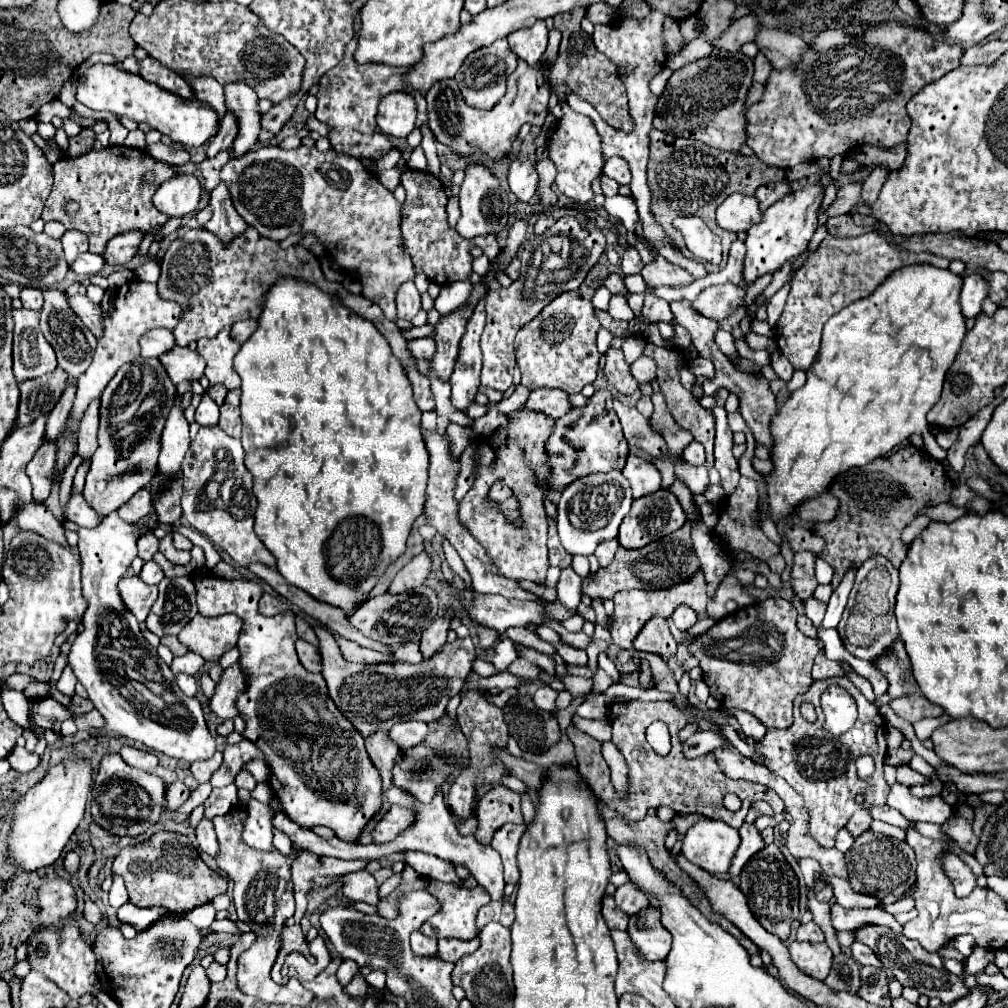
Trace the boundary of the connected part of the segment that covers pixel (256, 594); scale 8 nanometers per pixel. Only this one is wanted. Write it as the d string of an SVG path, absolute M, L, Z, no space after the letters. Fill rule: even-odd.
M195 572L193 584L197 586L197 608L199 614L237 614L243 620L243 630L237 642L239 650L239 664L247 676L247 688L237 698L239 716L245 720L243 738L251 740L265 758L269 768L269 786L275 798L281 804L281 810L287 814L291 822L299 828L311 830L315 826L327 826L335 832L335 836L343 842L357 842L367 822L381 810L383 802L383 788L381 776L369 754L365 752L365 738L349 720L337 710L333 704L327 684L321 674L307 672L295 652L297 632L295 632L295 616L293 614L277 614L277 616L263 616L259 612L259 598L263 588L259 582L241 576L239 580L225 580L215 576L213 572ZM343 796L349 796L349 802L341 802Z

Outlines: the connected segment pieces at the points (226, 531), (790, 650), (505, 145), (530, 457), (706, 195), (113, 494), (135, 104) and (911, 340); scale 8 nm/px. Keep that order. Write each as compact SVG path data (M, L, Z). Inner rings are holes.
M203 426L185 454L185 464L181 464L183 516L191 524L191 528L207 536L221 550L225 550L239 566L245 568L251 562L263 562L267 566L275 566L275 558L253 532L253 514L257 500L251 490L253 488L251 474L243 462L245 462L245 450L241 446L241 440L231 438L219 426ZM209 482L217 482L221 486L219 498L207 498L205 488Z
M767 598L761 604L739 608L733 614L717 620L705 634L697 640L687 640L689 654L699 660L703 670L703 682L709 686L711 696L715 696L723 706L741 708L759 718L767 728L787 728L793 722L793 698L805 694L811 686L811 666L815 656L823 650L819 638L805 636L797 624L797 610L785 598Z
M519 60L517 70L507 78L507 94L489 112L467 106L461 98L455 80L441 80L433 84L429 94L425 96L429 112L429 128L433 130L435 138L441 144L445 144L463 158L473 158L477 152L483 152L493 162L501 162L503 156L511 152L511 144L525 122L539 128L543 126L545 116L549 114L547 110L549 88L545 84L547 72L549 70L545 70L543 66L529 66L523 60Z
M519 408L511 412L511 420L507 428L499 428L497 434L485 438L479 444L479 458L475 464L475 484L461 500L459 520L469 532L479 540L479 544L487 550L487 554L495 560L503 576L511 580L531 580L537 584L545 584L545 572L549 568L547 562L547 514L543 508L543 492L547 490L547 452L545 440L553 432L555 420L533 410ZM533 474L537 474L539 482L533 482ZM505 480L505 484L517 494L521 502L521 520L523 526L515 528L509 520L497 510L497 504L487 498L493 482Z
M661 130L649 132L649 164L647 164L647 176L649 176L649 190L653 192L653 216L665 228L669 236L673 236L671 222L677 216L699 216L705 220L705 224L719 234L723 242L723 258L727 258L729 244L733 242L733 232L723 232L715 224L715 208L725 200L725 196L733 192L745 192L755 194L755 190L761 184L785 180L785 170L781 168L769 168L757 160L757 156L741 156L735 152L721 152L717 148L711 148L703 142L691 140L691 138L675 138L671 134L665 134Z
M139 358L133 360L117 370L113 380L107 384L103 396L101 396L101 424L99 424L99 438L97 438L97 452L91 458L91 468L85 478L83 496L93 510L99 512L99 516L107 516L109 512L123 506L137 490L141 490L147 482L151 482L155 468L157 468L157 456L159 456L159 444L163 424L167 420L167 414L171 410L171 404L175 400L175 384L169 380L165 368L157 358ZM139 466L141 472L127 472L129 468Z
M109 64L89 66L87 72L79 78L75 98L77 102L85 104L91 110L107 110L113 114L125 114L135 122L147 122L151 128L169 136L173 142L179 142L189 148L203 146L219 130L217 112L213 112L209 104L197 102L191 98L187 100L187 106L185 106L183 98L167 90L161 90L157 84L143 80L139 74L129 74L119 66L109 66Z
M929 264L925 266L911 266L911 268L901 268L899 272L893 272L893 276L889 276L885 280L885 284L881 284L871 296L861 298L859 302L849 304L847 308L843 308L841 312L837 312L835 316L829 318L829 322L825 324L823 330L823 340L821 340L821 350L813 362L813 366L807 370L807 382L791 392L791 396L787 398L787 402L777 410L777 416L773 416L773 424L771 424L771 432L773 432L773 448L769 452L769 458L773 462L773 470L769 474L765 474L765 482L767 482L767 496L765 496L765 504L767 504L767 514L769 518L779 524L785 518L789 518L791 514L797 512L797 506L809 498L817 498L823 492L829 490L829 484L833 484L833 480L841 474L847 472L849 468L855 466L865 466L869 462L873 462L875 458L887 456L897 444L901 444L903 440L907 440L911 434L921 434L924 440L924 450L927 454L931 454L934 458L945 461L947 451L942 449L936 442L935 437L928 430L928 422L926 419L927 412L933 408L933 404L939 400L941 396L941 388L943 388L943 380L945 380L945 372L949 370L949 366L953 364L961 342L965 338L965 318L961 314L959 308L959 292L961 292L961 284L963 280L959 276L955 276L949 270L941 270L941 268L933 268Z

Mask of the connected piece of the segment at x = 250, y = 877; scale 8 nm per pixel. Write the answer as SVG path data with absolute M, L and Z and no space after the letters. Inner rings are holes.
M233 808L225 816L213 818L217 840L221 846L221 852L217 856L217 866L227 872L227 876L233 880L233 904L237 908L239 920L247 922L251 930L255 932L257 940L249 950L245 950L237 960L237 986L241 992L267 1003L290 1004L305 1007L314 998L314 993L305 989L298 979L292 978L286 985L276 985L271 980L271 968L275 964L277 952L279 952L279 936L281 928L285 926L285 920L293 916L295 912L295 900L293 900L293 882L291 882L291 864L299 850L293 850L291 856L283 856L277 850L271 852L259 852L251 846L247 846L241 838L243 822L247 818L247 812L243 808Z

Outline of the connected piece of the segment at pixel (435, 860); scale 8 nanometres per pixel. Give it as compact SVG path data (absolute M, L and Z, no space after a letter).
M405 852L405 862L411 864L421 876L437 878L449 884L463 884L463 880L455 874L455 866L449 862L443 862L441 858L423 852Z

